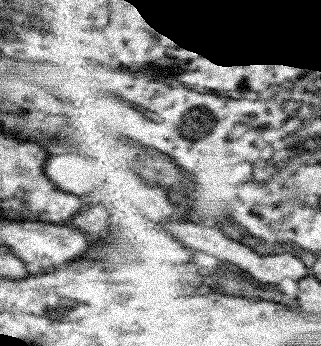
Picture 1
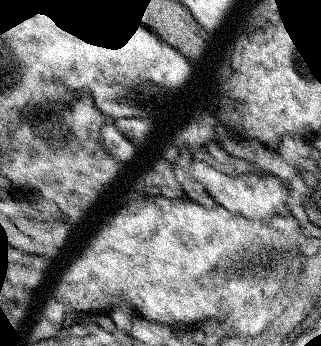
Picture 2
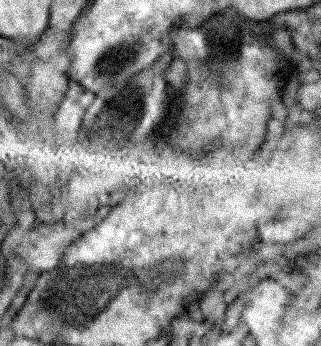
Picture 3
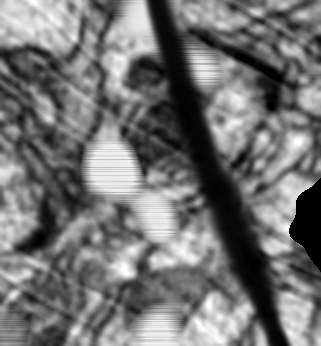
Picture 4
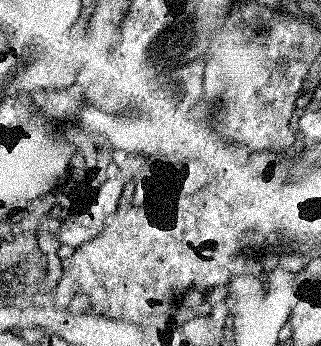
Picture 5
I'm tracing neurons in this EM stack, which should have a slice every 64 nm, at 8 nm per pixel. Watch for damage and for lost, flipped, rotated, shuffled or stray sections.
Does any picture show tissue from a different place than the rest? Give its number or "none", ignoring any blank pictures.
1

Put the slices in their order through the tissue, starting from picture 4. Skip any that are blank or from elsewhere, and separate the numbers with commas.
4, 3, 2, 5

